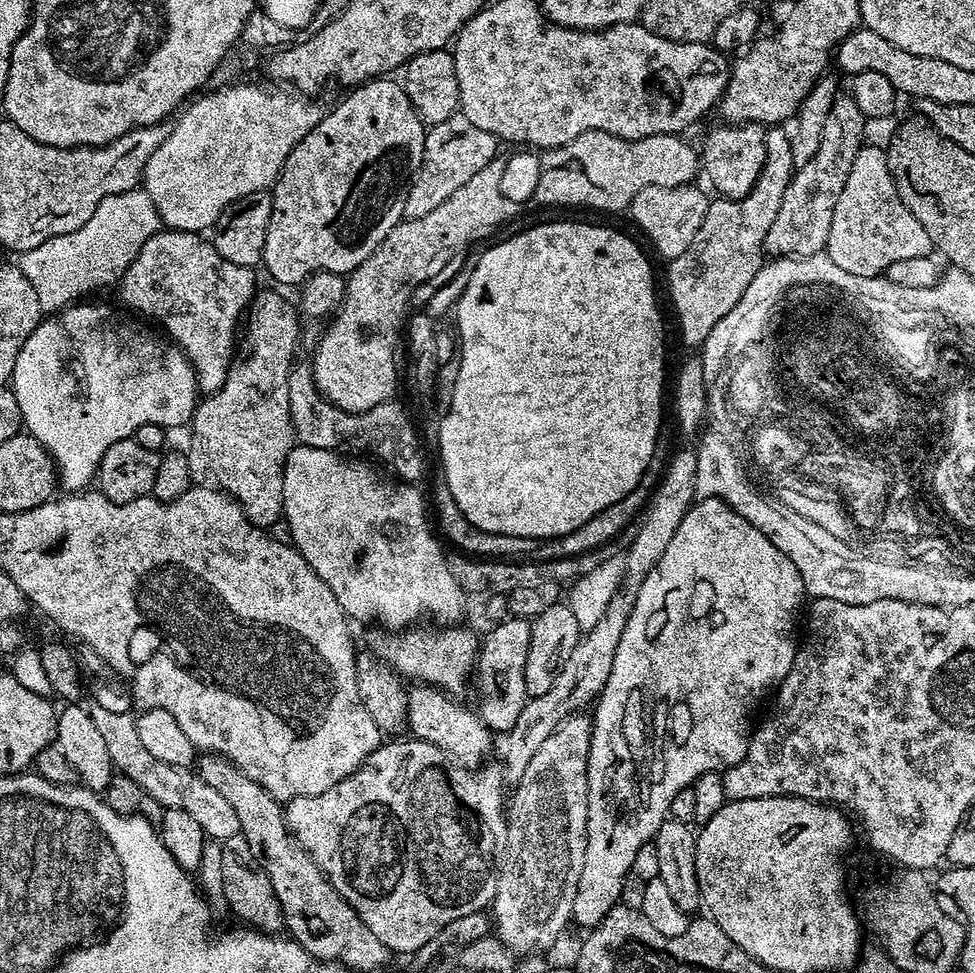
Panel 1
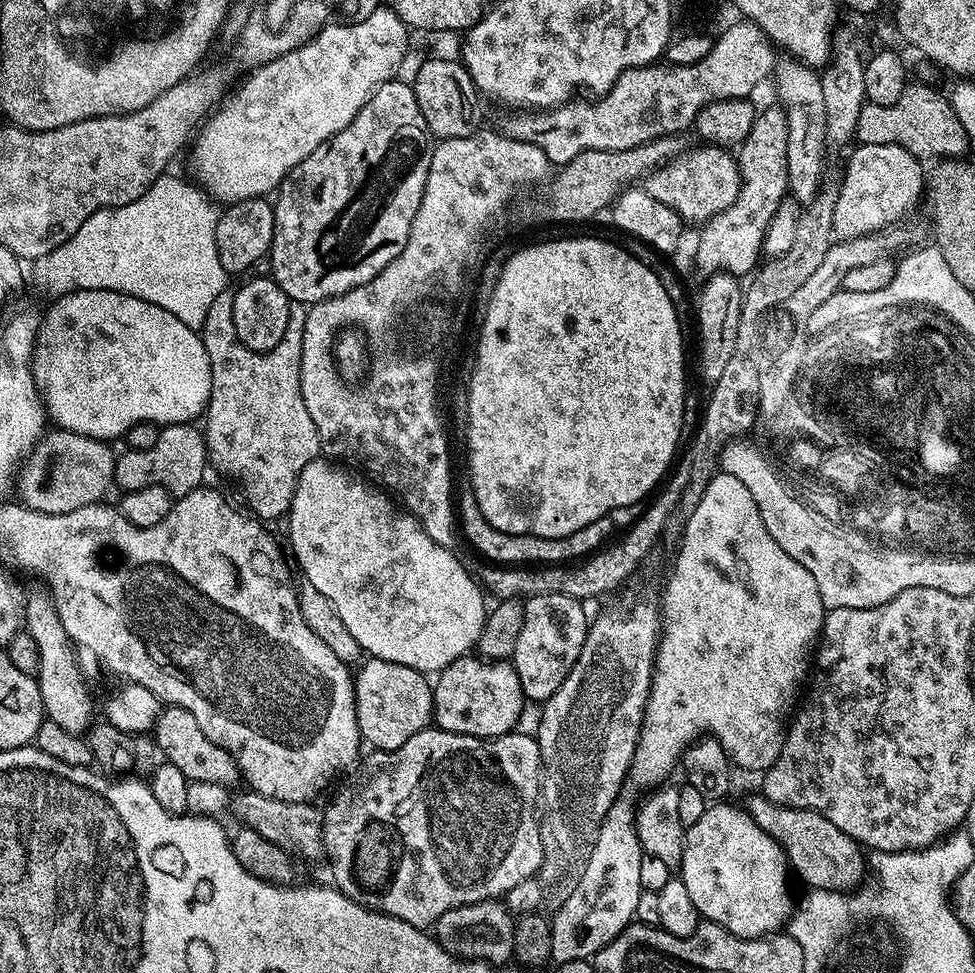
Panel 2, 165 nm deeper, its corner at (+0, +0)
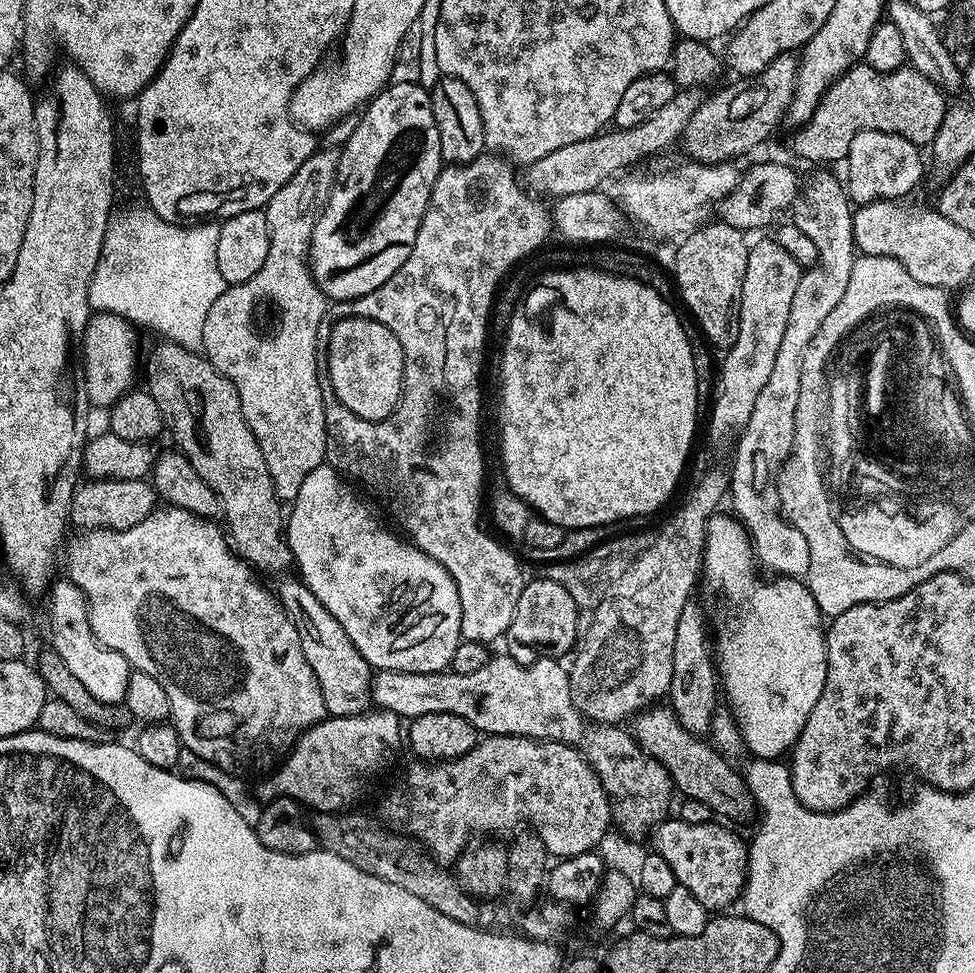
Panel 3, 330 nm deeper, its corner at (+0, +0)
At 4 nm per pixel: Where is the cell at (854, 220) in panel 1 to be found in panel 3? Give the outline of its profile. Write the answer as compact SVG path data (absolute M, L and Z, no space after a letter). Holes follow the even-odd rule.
M862 130L854 134L854 142L850 142L850 150L846 157L848 164L848 180L846 176L846 191L853 205L869 204L875 200L900 200L907 192L916 188L920 175L924 172L924 160L920 157L921 149L898 134L890 134L882 130Z

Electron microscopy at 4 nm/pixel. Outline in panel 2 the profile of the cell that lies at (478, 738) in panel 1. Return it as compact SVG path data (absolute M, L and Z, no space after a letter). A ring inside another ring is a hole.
M369 657L365 659L358 667L357 671L353 675L353 688L355 690L355 714L358 718L358 726L360 730L361 739L368 743L373 749L382 751L382 752L393 752L398 750L398 746L402 746L402 742L406 742L406 738L410 738L414 734L418 734L422 729L429 727L433 723L432 719L432 684L427 680L425 673L414 670L410 666L402 666L398 662L386 662L385 660L378 659L376 657Z

